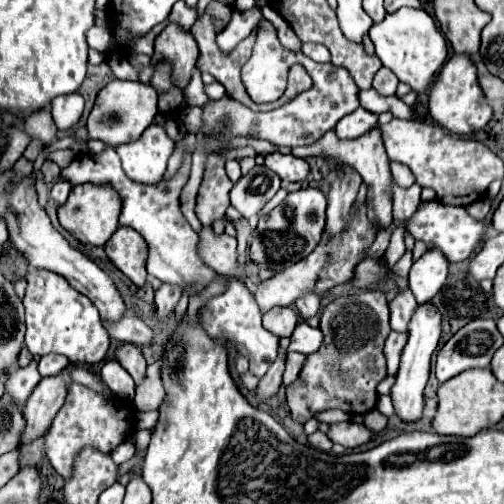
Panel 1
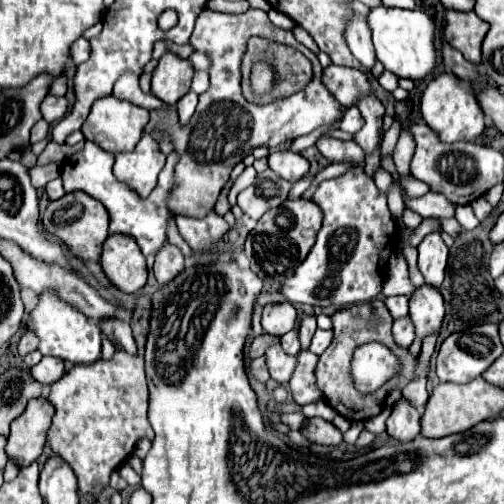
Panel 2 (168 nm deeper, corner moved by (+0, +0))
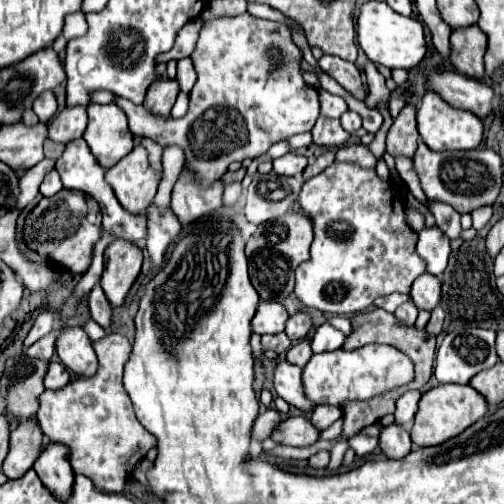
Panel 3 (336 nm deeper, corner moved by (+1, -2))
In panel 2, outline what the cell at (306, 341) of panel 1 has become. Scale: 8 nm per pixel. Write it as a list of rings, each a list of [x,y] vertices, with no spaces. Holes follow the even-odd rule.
[[[318,330],[318,332],[314,334],[314,338],[312,338],[310,350],[312,350],[314,354],[318,354],[318,356],[320,356],[320,354],[330,346],[332,336],[334,336],[334,332],[332,332],[332,330]]]

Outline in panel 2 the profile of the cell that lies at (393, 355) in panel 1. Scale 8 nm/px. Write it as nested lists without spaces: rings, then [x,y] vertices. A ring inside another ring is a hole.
[[[404,316],[404,318],[398,318],[394,320],[394,326],[392,326],[392,334],[394,334],[394,340],[400,344],[400,346],[410,346],[412,340],[414,340],[414,324],[410,320],[410,316]]]

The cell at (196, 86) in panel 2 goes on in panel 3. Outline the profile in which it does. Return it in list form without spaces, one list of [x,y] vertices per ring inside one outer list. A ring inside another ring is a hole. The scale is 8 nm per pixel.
[[[185,58],[185,60],[179,60],[177,62],[177,82],[181,86],[183,92],[191,92],[193,84],[195,84],[195,68],[193,68],[193,62],[191,58]]]

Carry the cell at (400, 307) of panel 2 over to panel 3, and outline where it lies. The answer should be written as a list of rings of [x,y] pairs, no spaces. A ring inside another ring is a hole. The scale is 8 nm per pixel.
[[[389,294],[389,296],[383,296],[383,298],[377,298],[375,300],[375,306],[387,310],[387,312],[395,312],[403,302],[407,302],[409,296],[407,294]]]

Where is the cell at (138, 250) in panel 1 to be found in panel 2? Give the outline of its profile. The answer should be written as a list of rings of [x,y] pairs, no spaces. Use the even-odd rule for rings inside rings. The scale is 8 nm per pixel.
[[[110,234],[104,242],[100,264],[106,278],[120,292],[134,294],[146,284],[146,258],[130,236]]]

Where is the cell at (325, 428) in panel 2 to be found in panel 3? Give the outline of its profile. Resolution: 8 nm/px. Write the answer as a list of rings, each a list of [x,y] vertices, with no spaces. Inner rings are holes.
[[[291,416],[283,420],[273,432],[273,440],[287,446],[311,446],[319,440],[319,430],[311,424],[307,416]]]

